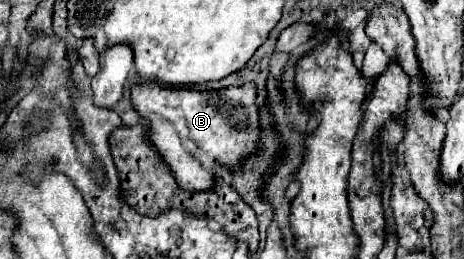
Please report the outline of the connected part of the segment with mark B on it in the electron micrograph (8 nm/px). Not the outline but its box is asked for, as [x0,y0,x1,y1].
[131,82,259,190]

